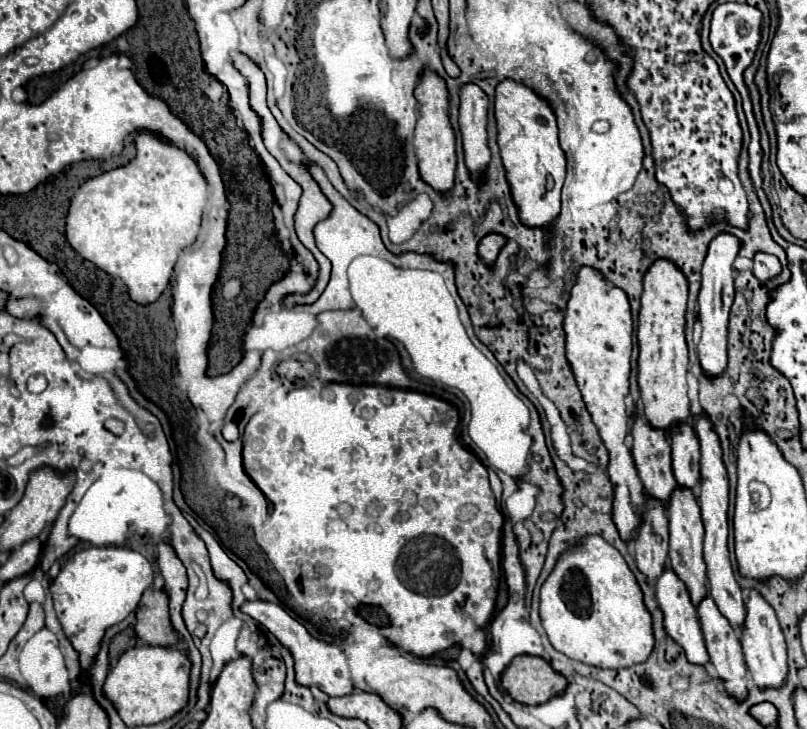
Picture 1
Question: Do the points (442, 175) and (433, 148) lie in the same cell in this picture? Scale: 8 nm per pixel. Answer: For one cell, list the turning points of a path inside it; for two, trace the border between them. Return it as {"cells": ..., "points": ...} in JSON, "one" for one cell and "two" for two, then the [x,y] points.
{"cells":"one","points":[[435,162]]}

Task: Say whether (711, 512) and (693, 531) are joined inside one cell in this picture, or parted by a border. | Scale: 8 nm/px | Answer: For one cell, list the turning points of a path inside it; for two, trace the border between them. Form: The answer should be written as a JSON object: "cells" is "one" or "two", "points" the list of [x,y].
{"cells":"two","points":[[697,494],[697,501],[699,501],[702,522],[705,530],[705,536],[703,541],[703,557],[707,568],[707,589],[709,595]]}

